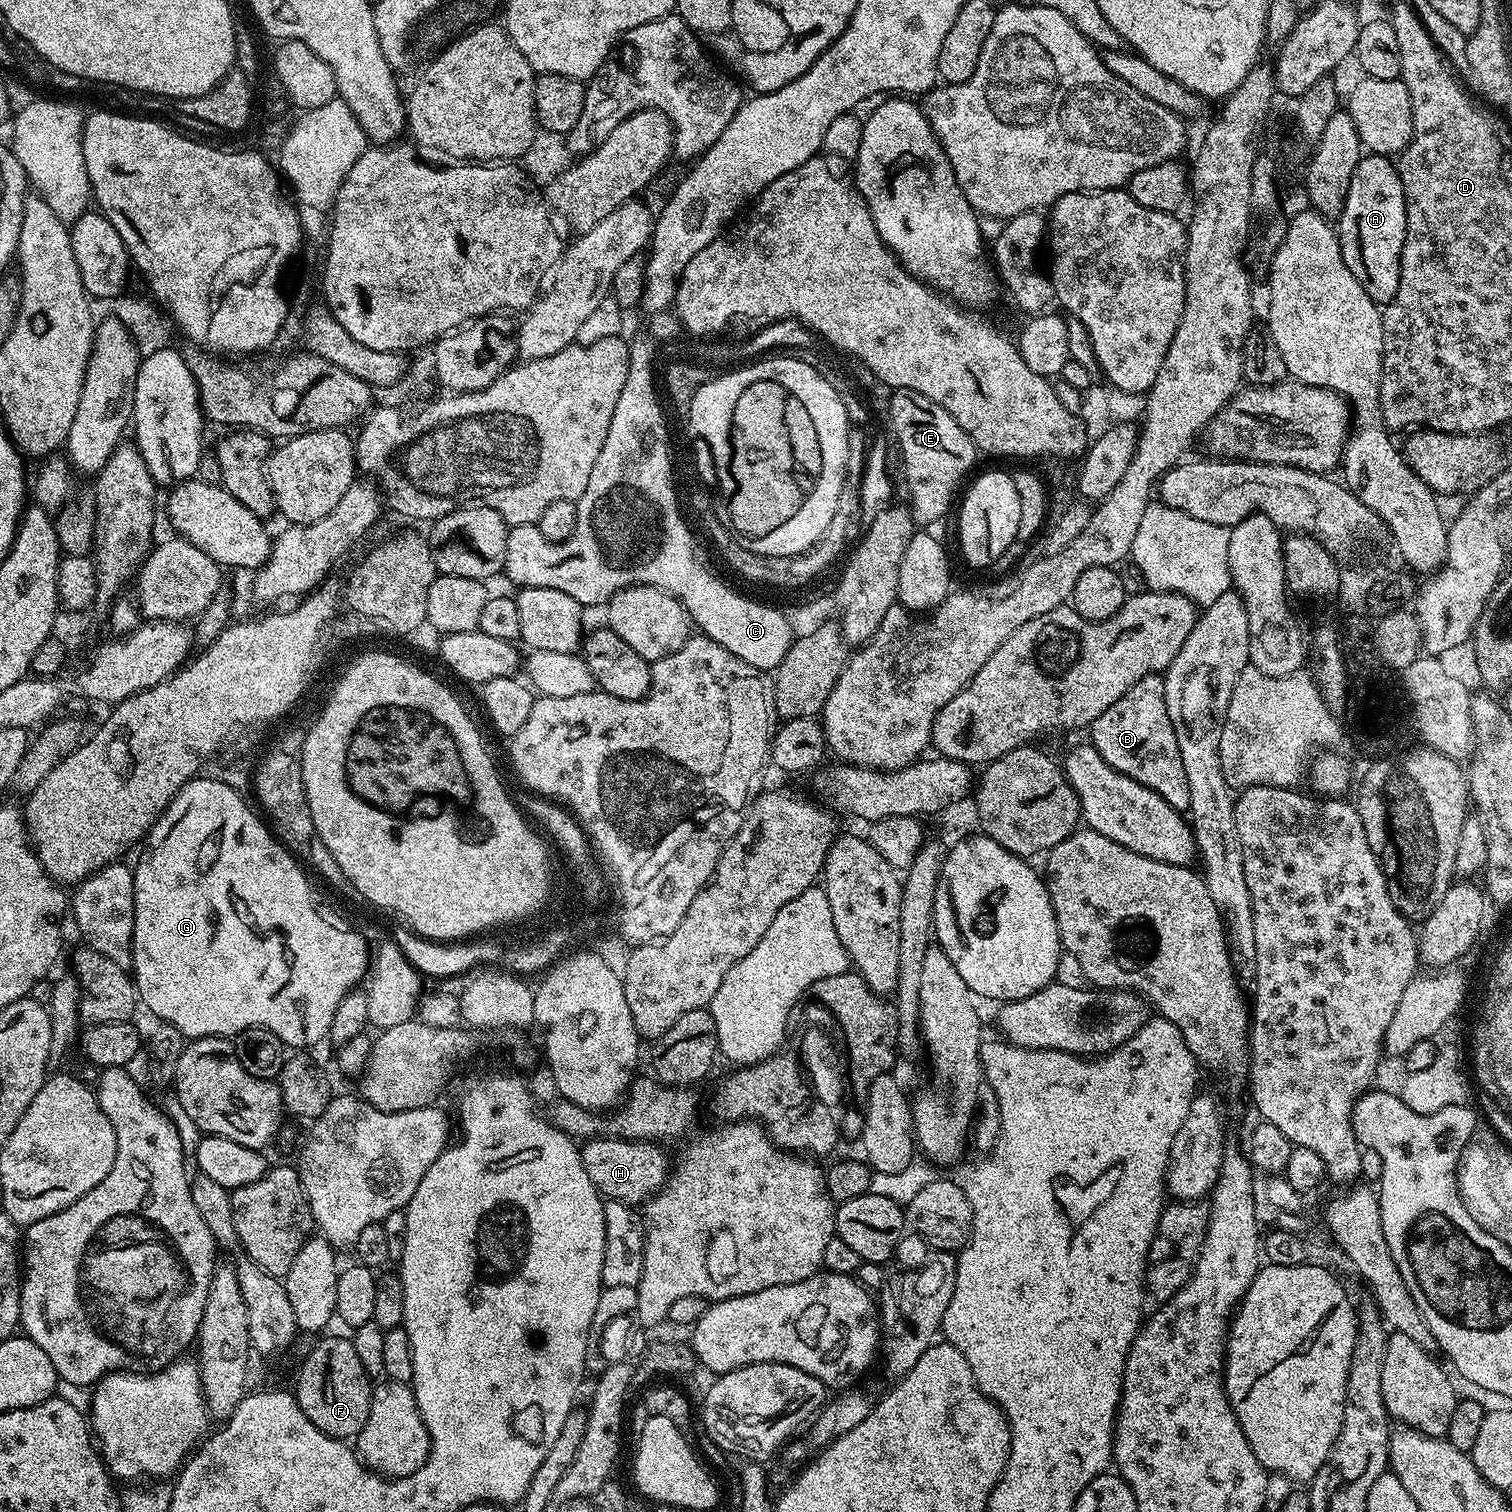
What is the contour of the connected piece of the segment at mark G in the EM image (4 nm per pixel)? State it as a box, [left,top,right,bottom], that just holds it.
[131,775,370,1050]

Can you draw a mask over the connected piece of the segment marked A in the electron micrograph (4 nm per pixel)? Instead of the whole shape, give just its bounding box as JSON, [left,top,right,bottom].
[1338,154,1406,306]

